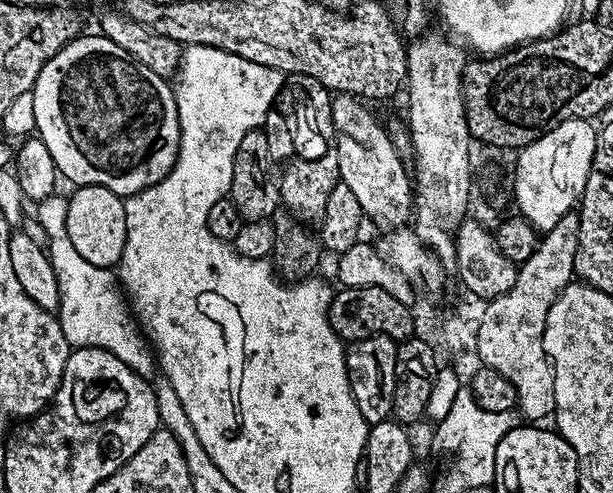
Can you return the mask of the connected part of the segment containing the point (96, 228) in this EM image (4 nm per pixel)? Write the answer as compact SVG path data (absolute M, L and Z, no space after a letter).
M80 185L74 192L67 202L69 239L77 247L79 254L84 259L89 259L89 263L102 269L118 266L119 260L123 258L127 238L124 198L109 191L109 187L100 185Z

